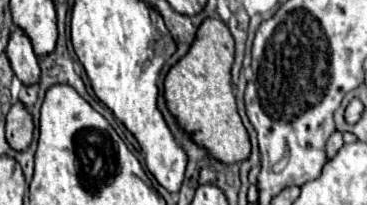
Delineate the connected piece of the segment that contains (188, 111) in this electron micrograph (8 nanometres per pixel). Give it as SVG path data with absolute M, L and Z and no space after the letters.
M207 17L201 23L189 53L173 65L165 77L165 99L169 111L185 131L193 133L195 143L203 145L211 157L223 163L239 163L247 159L251 151L231 85L233 43L229 27L219 17Z

